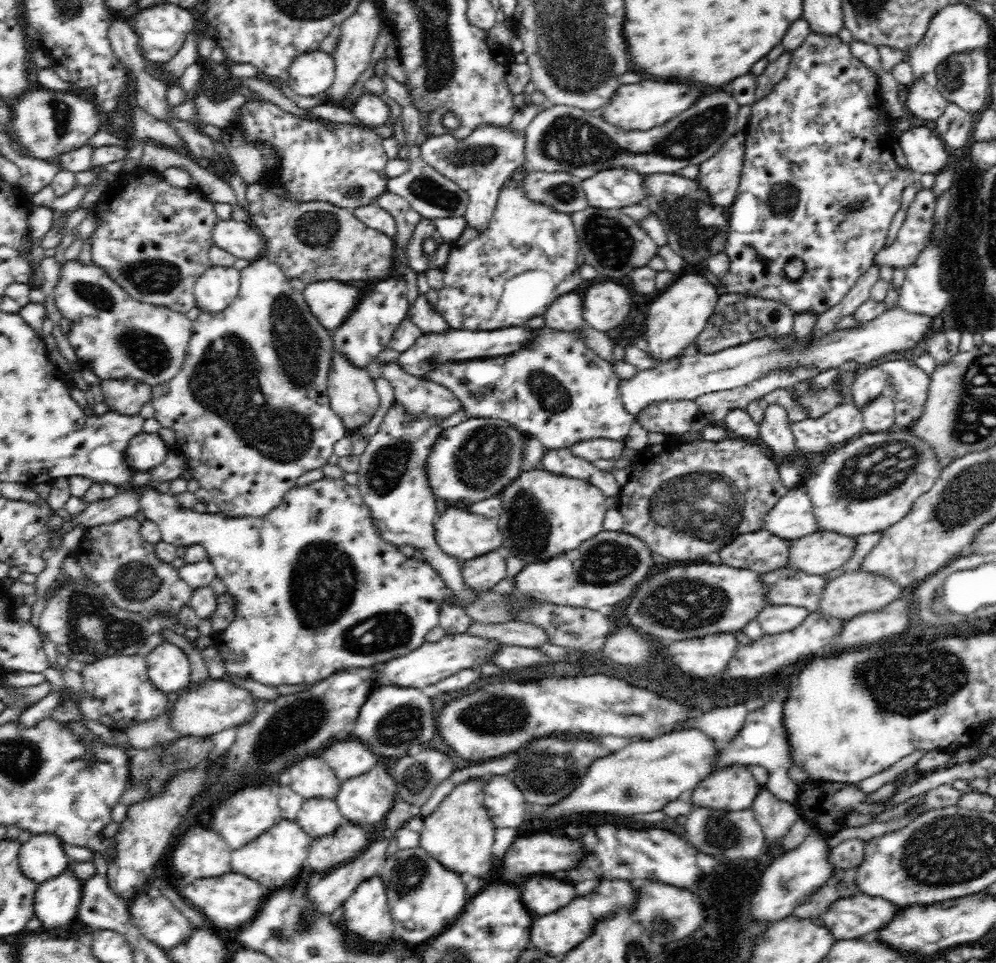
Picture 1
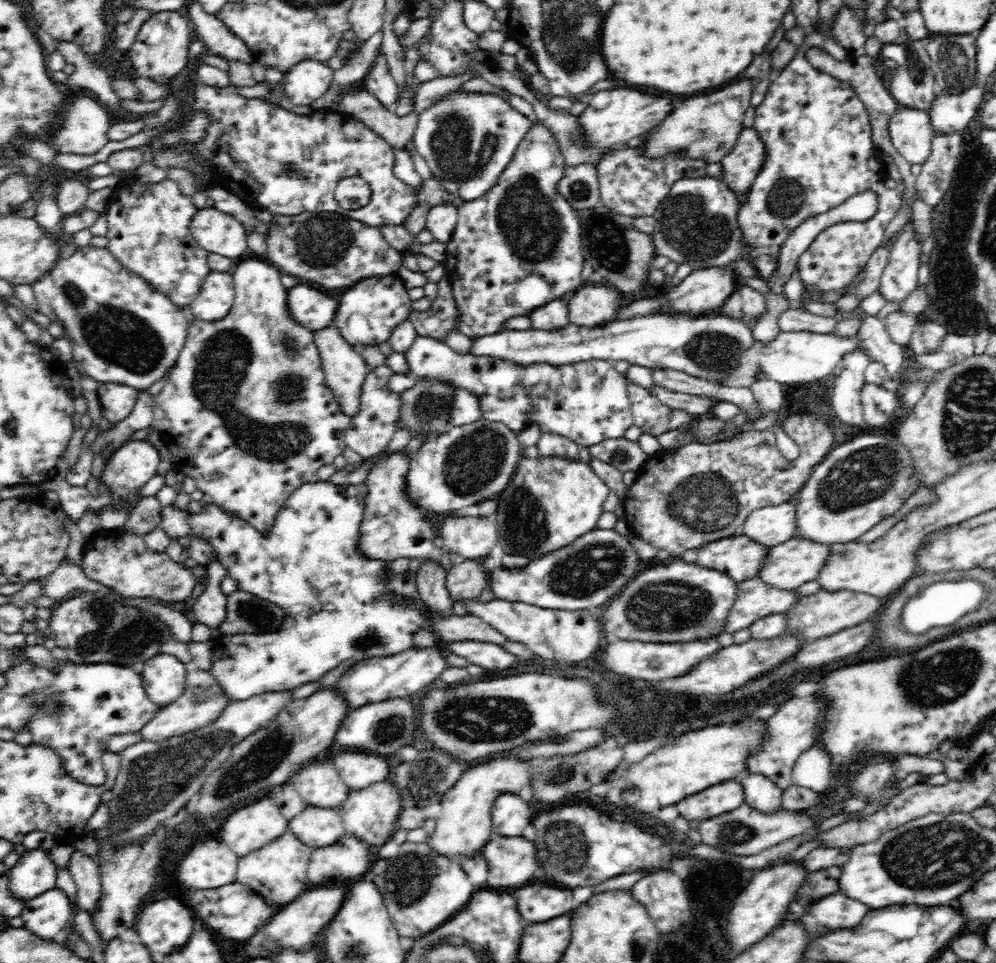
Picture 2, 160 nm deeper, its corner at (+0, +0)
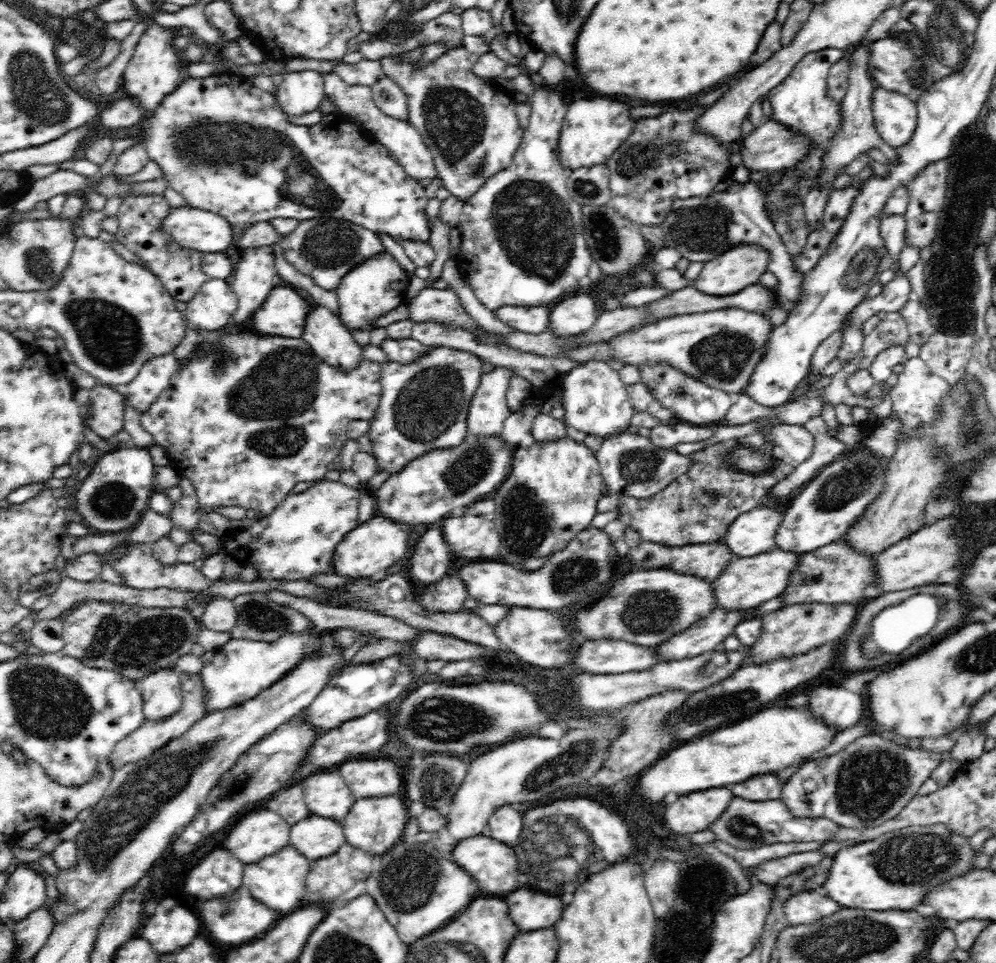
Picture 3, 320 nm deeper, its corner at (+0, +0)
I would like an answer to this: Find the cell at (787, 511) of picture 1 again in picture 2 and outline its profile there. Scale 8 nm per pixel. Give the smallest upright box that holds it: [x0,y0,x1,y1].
[742,502,797,548]

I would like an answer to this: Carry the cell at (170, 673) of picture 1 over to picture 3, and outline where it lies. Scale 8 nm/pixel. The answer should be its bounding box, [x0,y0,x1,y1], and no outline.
[135,668,183,722]

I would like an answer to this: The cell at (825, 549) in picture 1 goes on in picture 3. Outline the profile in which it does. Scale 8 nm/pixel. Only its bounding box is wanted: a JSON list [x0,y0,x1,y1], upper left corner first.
[710,549,798,611]

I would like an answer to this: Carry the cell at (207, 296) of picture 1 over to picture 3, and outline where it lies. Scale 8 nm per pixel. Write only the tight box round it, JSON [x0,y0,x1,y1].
[184,279,238,331]

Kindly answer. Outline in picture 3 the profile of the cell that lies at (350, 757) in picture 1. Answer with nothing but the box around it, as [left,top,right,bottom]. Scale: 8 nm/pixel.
[340,760,404,798]

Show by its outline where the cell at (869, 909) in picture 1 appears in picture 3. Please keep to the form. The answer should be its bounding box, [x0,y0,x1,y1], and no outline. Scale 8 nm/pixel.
[782,889,840,925]

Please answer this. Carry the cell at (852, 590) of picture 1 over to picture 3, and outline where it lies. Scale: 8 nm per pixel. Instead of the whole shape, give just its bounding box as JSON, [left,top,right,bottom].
[742,603,858,666]

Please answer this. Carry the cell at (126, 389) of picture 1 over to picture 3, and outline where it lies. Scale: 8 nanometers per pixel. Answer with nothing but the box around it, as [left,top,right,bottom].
[83,385,124,439]

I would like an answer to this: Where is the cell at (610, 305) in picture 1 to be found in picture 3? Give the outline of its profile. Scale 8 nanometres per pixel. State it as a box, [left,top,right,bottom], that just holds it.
[547,291,601,337]

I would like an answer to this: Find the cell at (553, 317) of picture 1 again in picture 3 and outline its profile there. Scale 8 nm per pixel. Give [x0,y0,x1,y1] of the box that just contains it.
[492,305,550,334]

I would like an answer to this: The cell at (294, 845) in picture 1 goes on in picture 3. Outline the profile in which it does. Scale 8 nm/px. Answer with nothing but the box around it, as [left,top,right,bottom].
[242,845,311,910]

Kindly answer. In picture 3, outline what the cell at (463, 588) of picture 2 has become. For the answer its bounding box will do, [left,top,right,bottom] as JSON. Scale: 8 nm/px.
[417,573,468,613]

